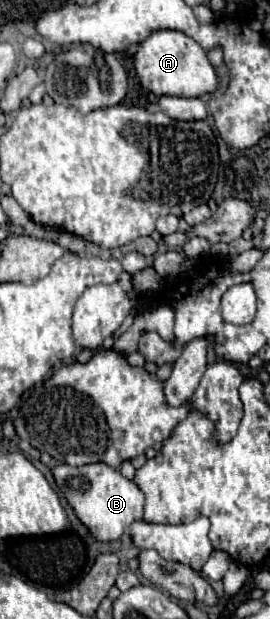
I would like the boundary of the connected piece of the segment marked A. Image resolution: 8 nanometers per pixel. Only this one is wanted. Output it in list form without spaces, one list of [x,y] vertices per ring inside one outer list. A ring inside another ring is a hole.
[[[158,30],[152,32],[138,48],[134,56],[134,66],[138,80],[144,88],[154,92],[156,96],[190,96],[200,98],[218,90],[222,76],[210,64],[206,50],[194,42],[190,36],[176,30]]]

